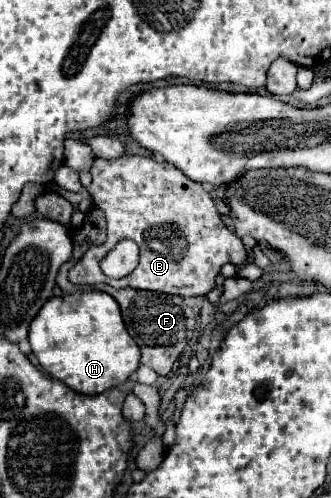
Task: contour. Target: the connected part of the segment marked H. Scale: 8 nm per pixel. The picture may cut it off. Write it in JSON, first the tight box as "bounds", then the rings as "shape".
{"bounds":[29,290,139,395],"shape":[[[100,290],[51,297],[29,327],[33,355],[43,369],[77,393],[97,395],[129,379],[139,367],[139,347],[123,325],[117,301]]]}

